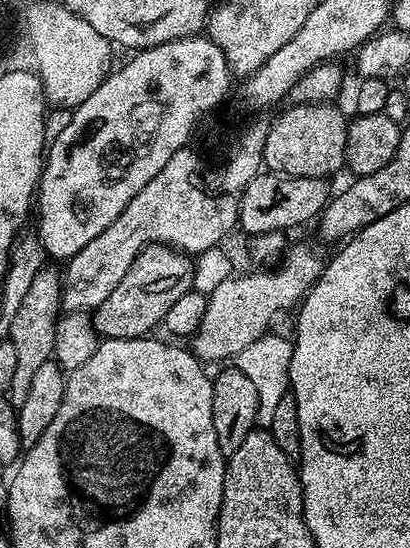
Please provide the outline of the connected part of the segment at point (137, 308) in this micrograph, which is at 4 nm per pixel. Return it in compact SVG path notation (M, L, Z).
M153 244L142 248L130 264L130 272L122 276L118 288L102 300L102 304L92 314L92 323L101 339L143 338L151 335L157 325L174 308L175 301L193 289L193 259L184 251L167 244Z

